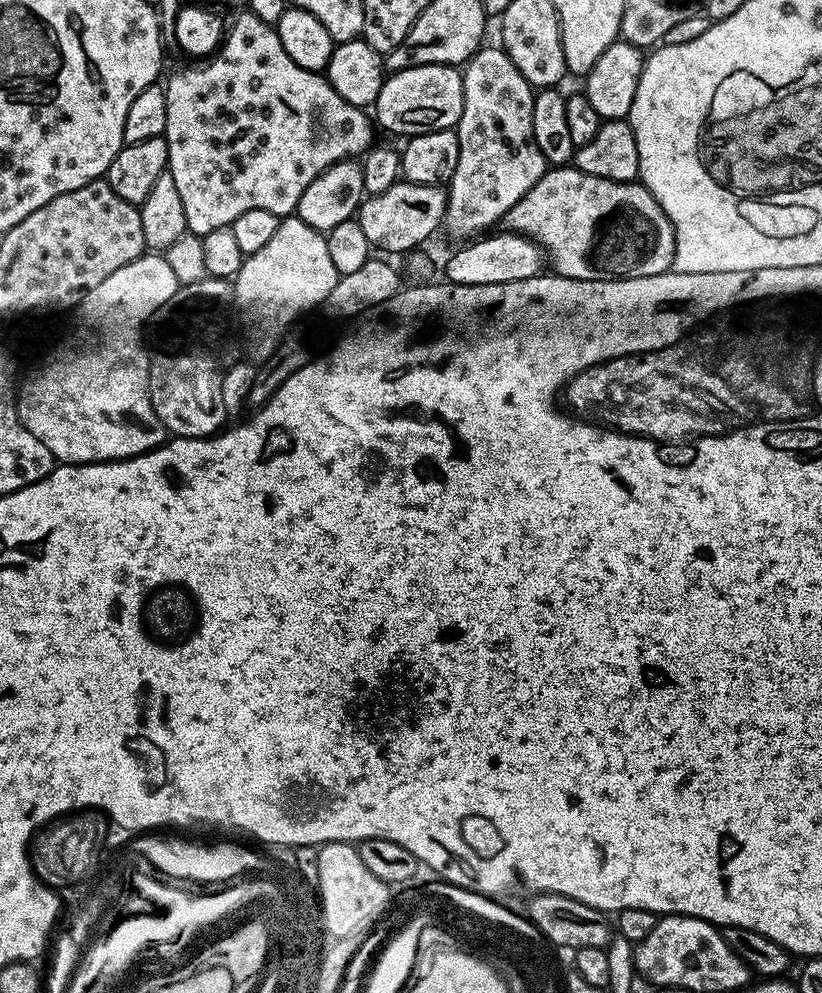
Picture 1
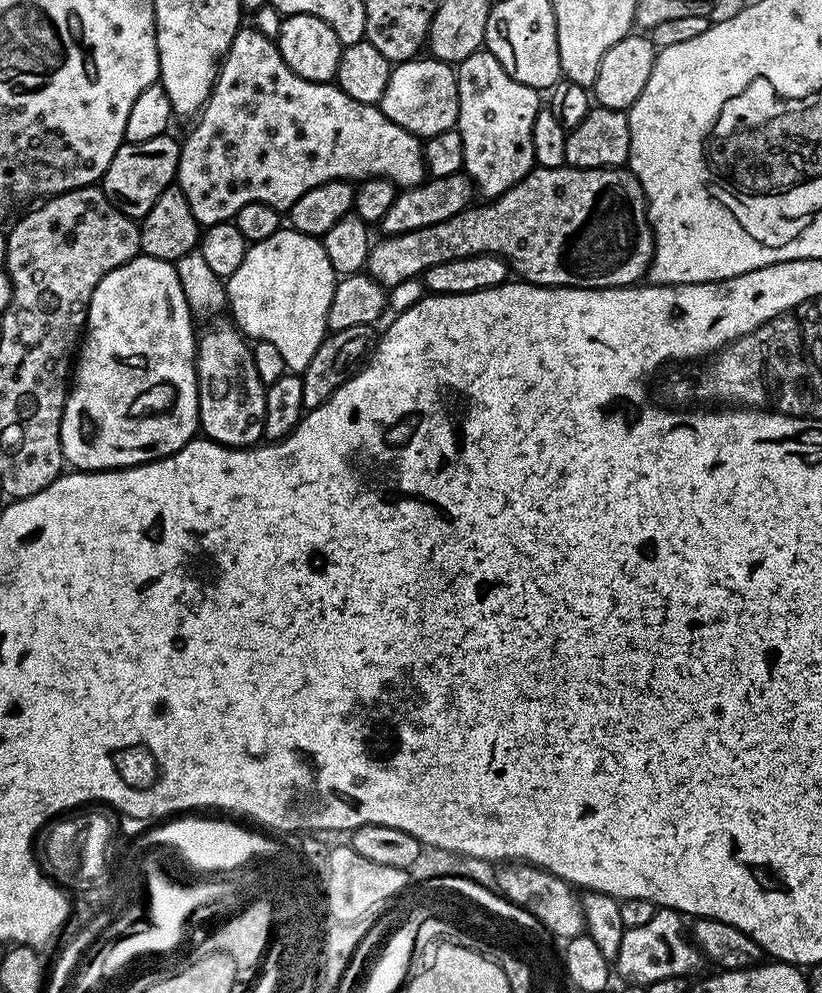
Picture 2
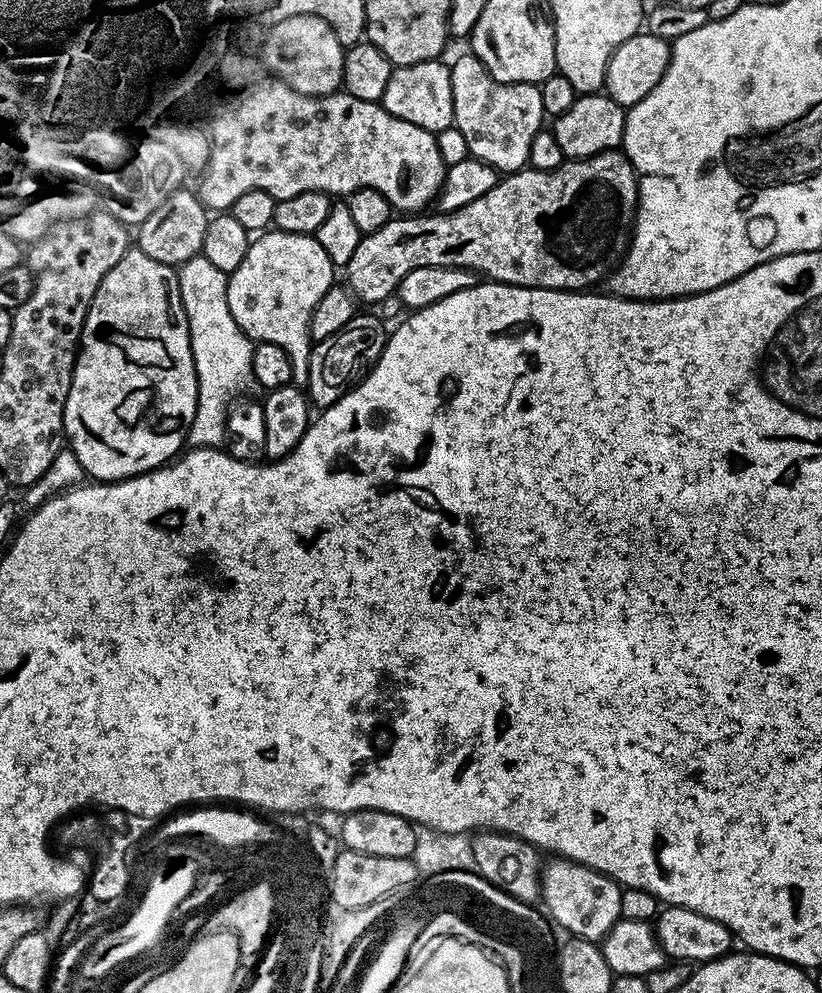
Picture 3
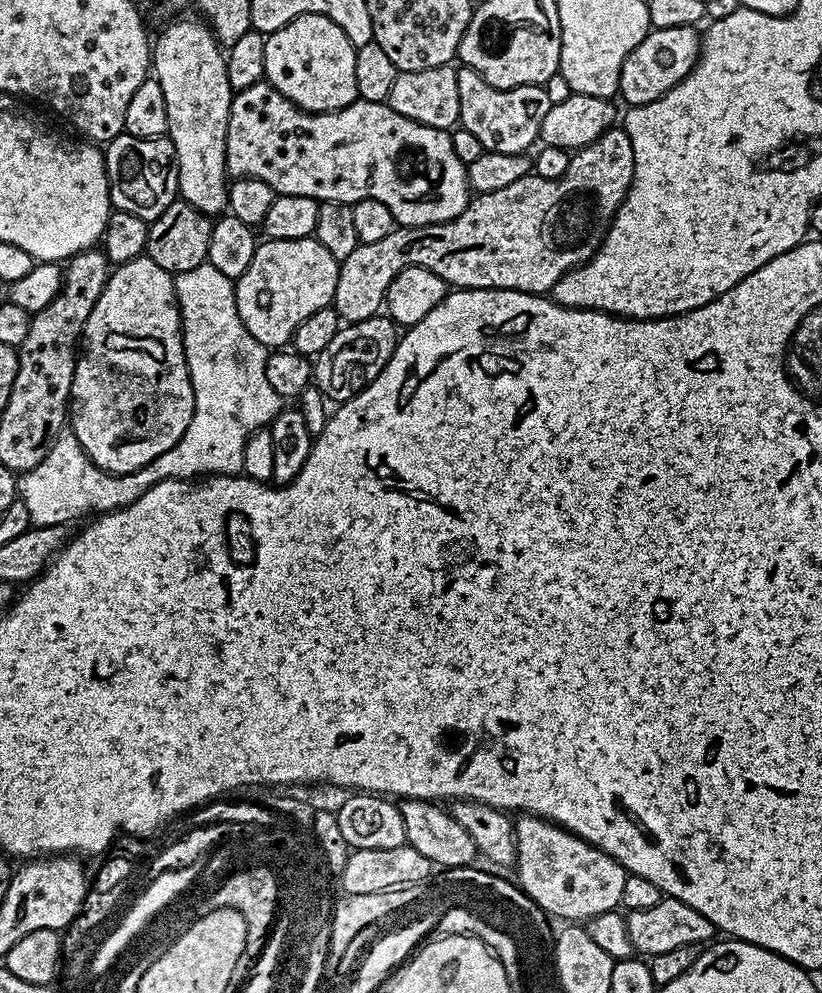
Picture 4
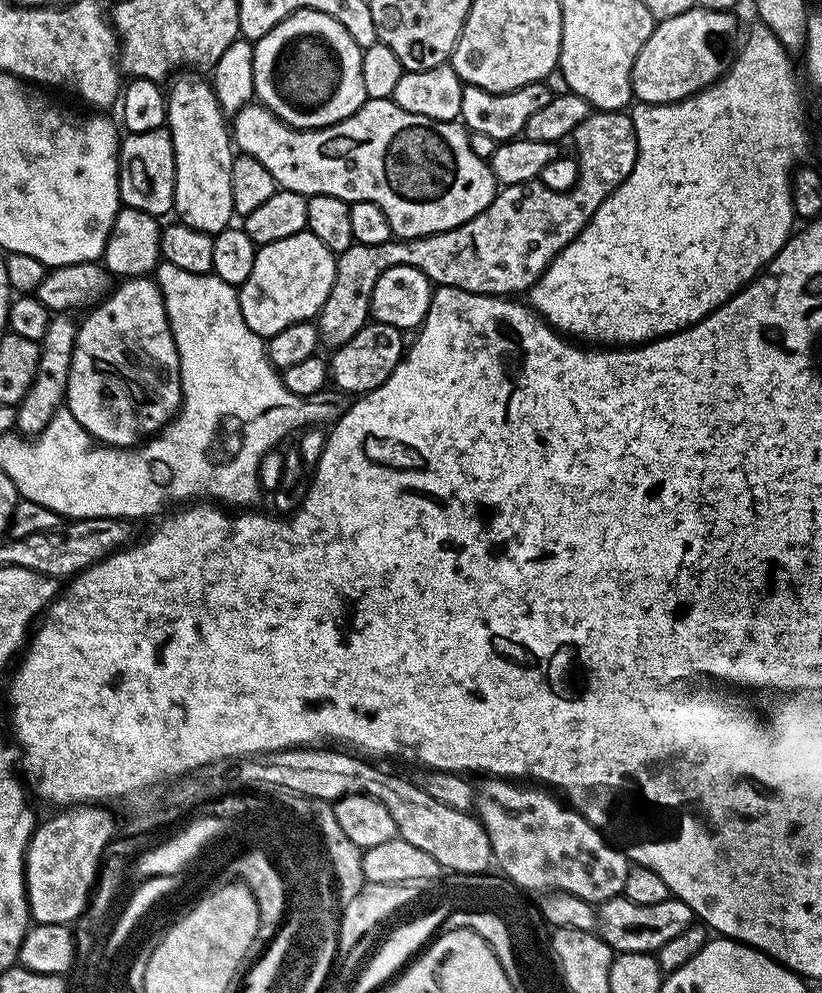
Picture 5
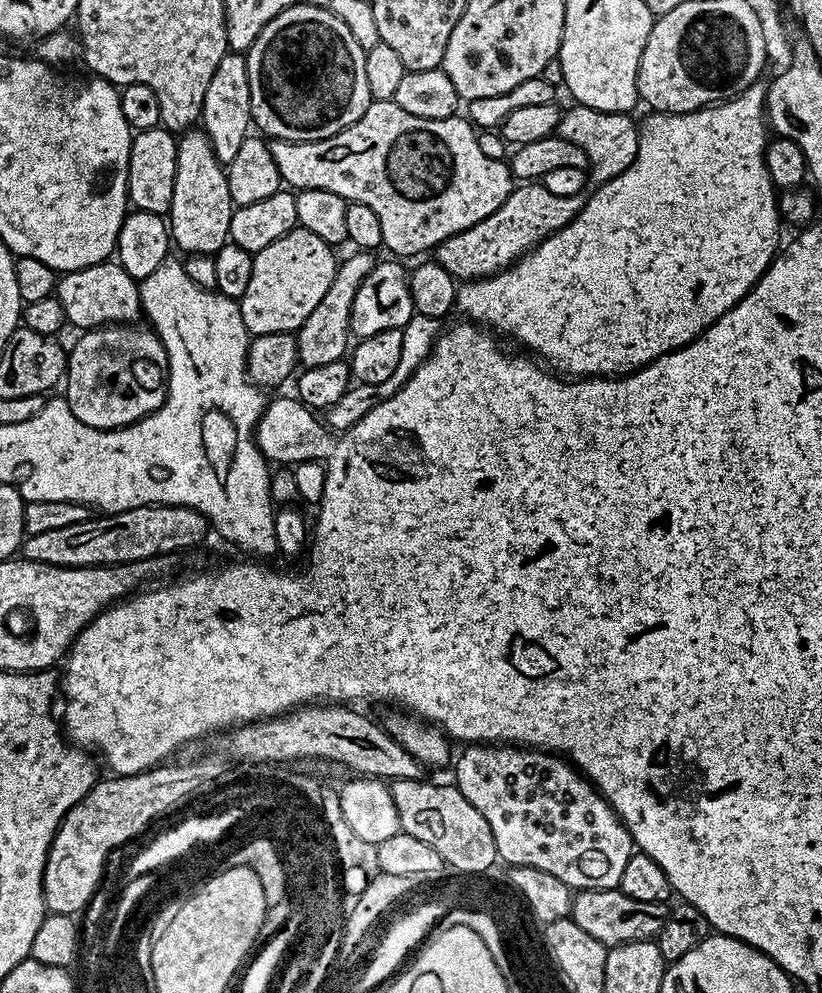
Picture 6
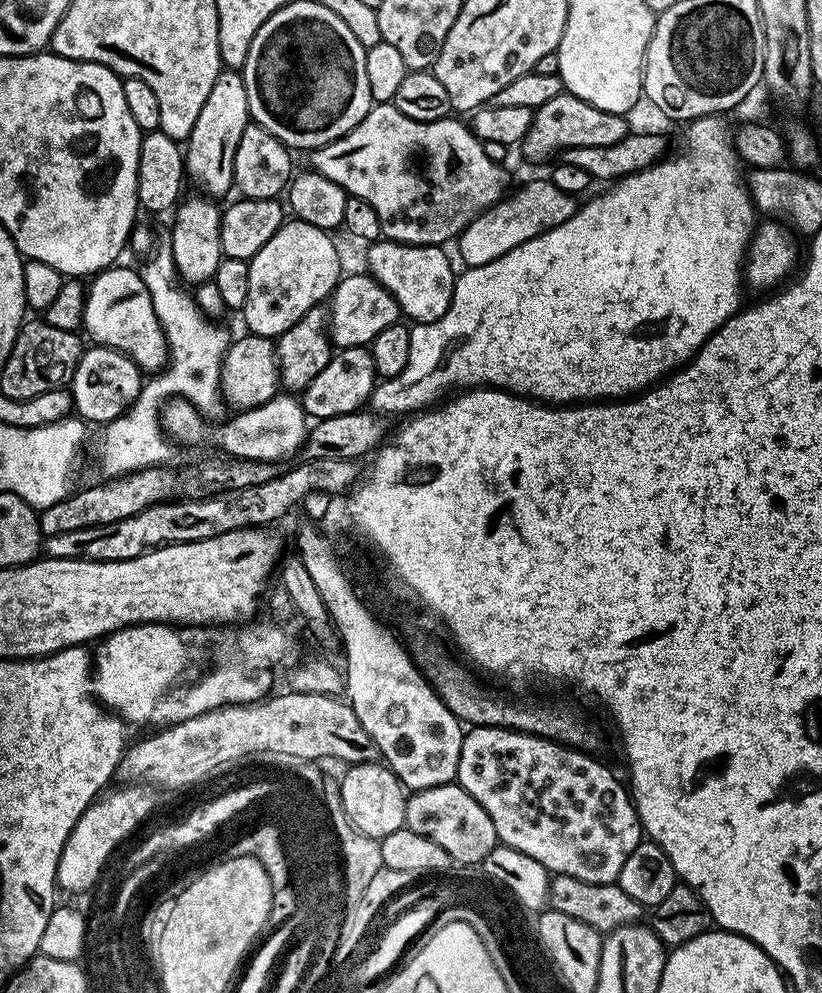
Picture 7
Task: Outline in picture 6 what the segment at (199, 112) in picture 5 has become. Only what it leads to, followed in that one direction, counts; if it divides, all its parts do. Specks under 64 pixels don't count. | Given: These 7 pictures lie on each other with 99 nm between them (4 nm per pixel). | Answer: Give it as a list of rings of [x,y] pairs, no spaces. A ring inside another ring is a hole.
[[[202,130],[185,131],[177,146],[177,173],[170,211],[171,243],[184,254],[213,255],[223,244],[229,243],[233,211],[225,165],[214,154],[207,134]]]

